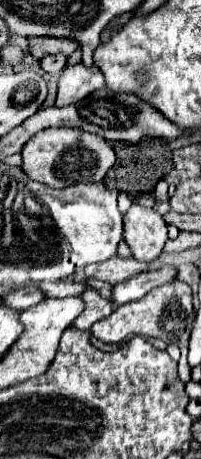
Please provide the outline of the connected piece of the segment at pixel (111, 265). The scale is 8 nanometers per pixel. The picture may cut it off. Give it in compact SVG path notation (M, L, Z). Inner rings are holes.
M113 257L105 263L97 263L97 265L89 265L85 271L91 279L103 279L109 285L117 285L121 281L127 281L129 277L135 277L137 273L141 273L145 269L145 265L141 265L135 259L121 259L121 257Z

